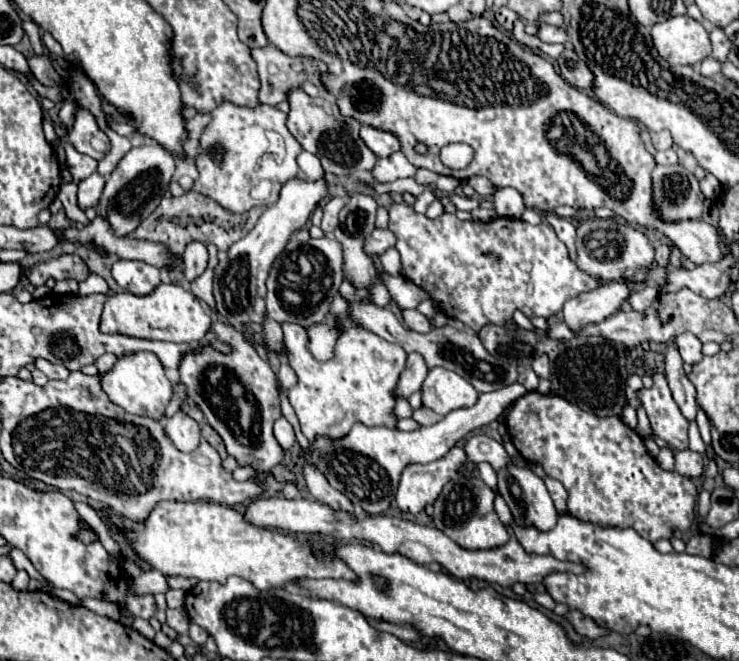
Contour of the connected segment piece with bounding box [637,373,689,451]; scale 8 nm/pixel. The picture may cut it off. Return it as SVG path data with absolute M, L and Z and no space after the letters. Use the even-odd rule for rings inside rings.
M653 375L653 387L641 389L639 399L647 411L647 417L651 421L651 427L657 437L661 437L669 447L681 451L687 449L687 427L689 421L681 415L677 403L673 401L673 395L669 391L669 385L663 375Z

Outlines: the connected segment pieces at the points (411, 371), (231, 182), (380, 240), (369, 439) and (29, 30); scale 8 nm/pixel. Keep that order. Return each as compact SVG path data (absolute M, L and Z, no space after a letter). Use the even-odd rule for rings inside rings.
M409 353L407 355L407 367L401 373L399 385L395 389L397 397L409 397L411 393L415 393L417 389L421 389L425 377L427 377L427 365L425 359L419 353Z
M221 103L211 111L211 117L211 123L201 135L201 153L197 155L199 179L195 181L193 191L209 195L231 213L245 213L257 205L273 205L283 183L305 179L305 173L295 161L301 153L301 145L285 125L287 113L269 105L247 109L233 103ZM213 147L221 147L225 151L221 165L213 163L209 157Z
M375 229L369 239L365 241L365 251L371 255L371 257L379 257L383 255L387 249L391 249L395 245L397 237L389 231L389 229Z
M519 383L503 387L493 393L481 393L479 401L473 407L455 409L449 415L445 415L439 423L431 427L419 427L417 431L411 433L385 427L365 427L363 423L355 423L351 433L345 435L343 439L331 441L319 437L317 441L313 441L309 463L317 465L319 471L325 473L329 483L343 495L347 495L353 505L359 505L369 515L379 515L385 513L391 501L395 499L399 477L405 465L431 463L445 457L445 453L449 453L449 449L457 441L461 441L473 429L499 419L525 393L527 389Z
M32 20L24 21L22 24L24 32L28 35L35 54L43 55L44 47L40 38L39 27Z

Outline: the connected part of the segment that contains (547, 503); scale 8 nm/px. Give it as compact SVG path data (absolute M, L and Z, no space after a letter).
M511 465L507 469L499 469L497 477L499 477L499 493L505 499L505 503L509 505L515 525L519 525L519 527L533 525L539 531L549 531L549 529L553 529L553 525L557 525L559 515L553 505L553 499L547 491L543 479L537 477L531 469L519 469L519 467Z

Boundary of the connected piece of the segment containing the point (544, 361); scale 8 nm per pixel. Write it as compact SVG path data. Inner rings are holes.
M541 355L541 357L537 357L537 359L535 359L535 363L533 363L533 371L537 373L537 377L539 377L539 379L545 379L545 377L549 377L551 375L552 363L547 355Z

